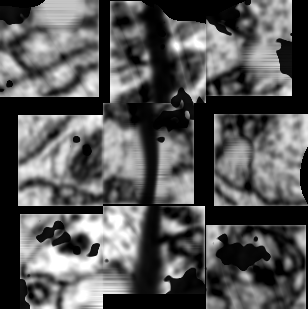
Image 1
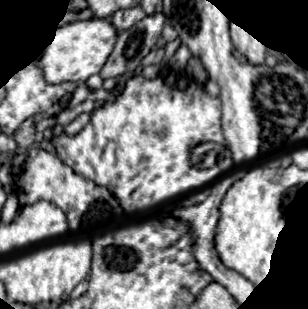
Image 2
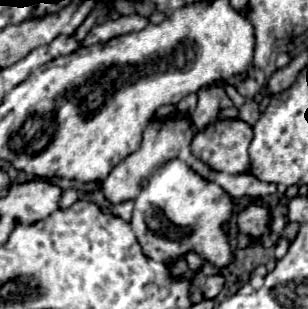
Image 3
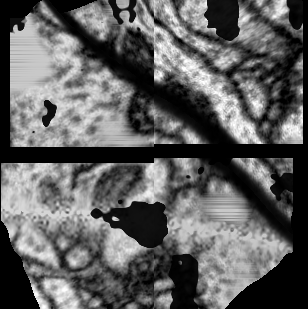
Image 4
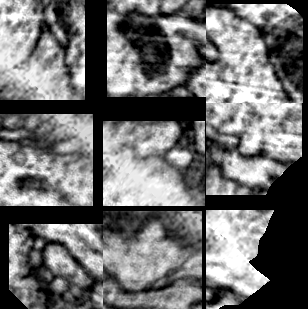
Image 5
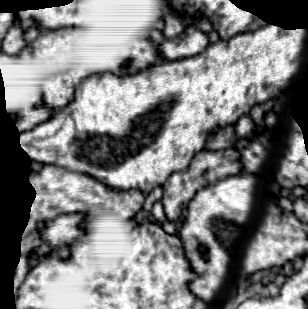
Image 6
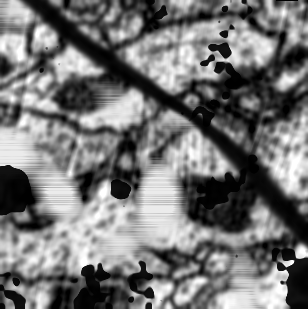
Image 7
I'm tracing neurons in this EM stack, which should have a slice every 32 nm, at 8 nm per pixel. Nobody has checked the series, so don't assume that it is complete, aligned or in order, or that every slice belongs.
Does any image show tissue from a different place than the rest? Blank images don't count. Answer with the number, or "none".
2

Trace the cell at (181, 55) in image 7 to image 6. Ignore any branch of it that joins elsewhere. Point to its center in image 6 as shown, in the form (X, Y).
(134, 134)

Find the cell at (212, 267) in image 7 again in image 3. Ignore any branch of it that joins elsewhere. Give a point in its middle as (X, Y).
(211, 290)

